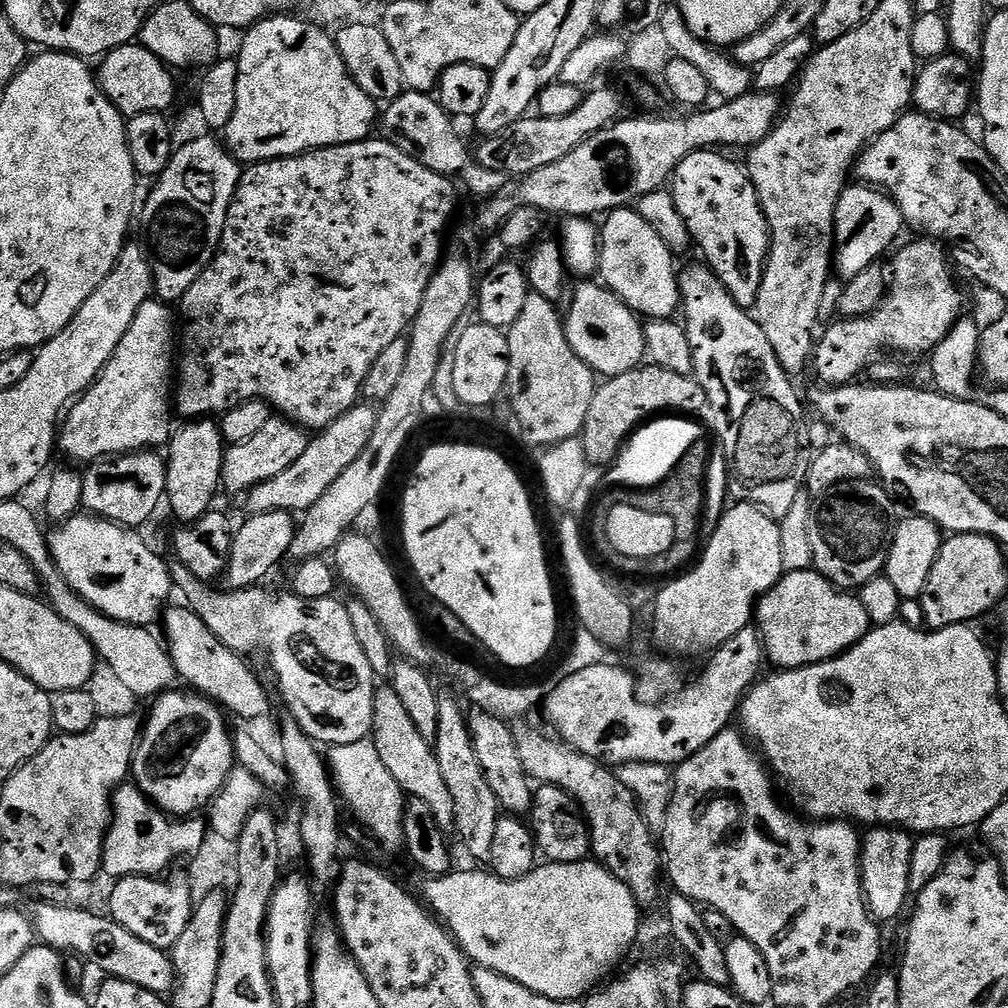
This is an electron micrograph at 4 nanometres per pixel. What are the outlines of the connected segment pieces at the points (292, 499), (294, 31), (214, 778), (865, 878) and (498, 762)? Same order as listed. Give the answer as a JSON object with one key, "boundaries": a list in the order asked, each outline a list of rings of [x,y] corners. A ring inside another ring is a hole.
{"boundaries":[[[[360,402],[355,408],[344,412],[329,428],[323,429],[319,434],[313,435],[309,439],[306,450],[298,462],[294,462],[282,474],[270,478],[262,484],[257,484],[251,492],[247,493],[248,512],[255,514],[258,512],[286,512],[289,514],[303,514],[308,511],[330,486],[334,486],[334,481],[338,479],[338,474],[366,450],[370,438],[374,434],[376,426],[377,409],[371,403]]],[[[273,14],[266,20],[259,20],[243,33],[244,41],[240,44],[240,56],[235,57],[238,66],[238,106],[234,106],[234,118],[230,118],[228,127],[223,129],[222,140],[229,152],[241,165],[261,164],[267,160],[283,160],[286,156],[301,156],[303,152],[311,152],[317,148],[329,148],[335,144],[356,144],[360,140],[369,139],[378,124],[378,104],[354,82],[342,62],[342,54],[338,54],[335,39],[323,28],[309,23],[304,18],[295,20],[292,14]]],[[[169,690],[155,697],[154,703],[156,703],[156,705],[153,706],[152,713],[149,714],[148,720],[146,716],[146,723],[143,725],[140,733],[140,742],[136,746],[136,753],[132,759],[132,771],[130,776],[142,795],[148,797],[159,811],[165,812],[173,818],[188,818],[193,814],[199,813],[196,812],[199,808],[207,809],[212,801],[215,800],[216,795],[220,792],[221,788],[223,788],[225,782],[228,781],[228,775],[230,775],[234,767],[233,733],[231,731],[228,732],[228,724],[224,721],[226,716],[219,704],[209,700],[207,696],[201,696],[192,690],[183,690],[184,692],[178,691],[179,690]]],[[[872,826],[863,833],[860,846],[860,881],[864,887],[864,901],[868,903],[868,915],[871,919],[877,922],[896,920],[904,908],[904,903],[908,899],[910,900],[908,886],[910,884],[910,856],[913,843],[913,837],[899,828]]],[[[479,710],[469,711],[466,719],[474,754],[478,756],[478,766],[482,766],[486,786],[490,786],[490,790],[494,790],[494,798],[509,817],[527,817],[532,811],[534,788],[522,766],[522,760],[518,758],[513,725]]]]}

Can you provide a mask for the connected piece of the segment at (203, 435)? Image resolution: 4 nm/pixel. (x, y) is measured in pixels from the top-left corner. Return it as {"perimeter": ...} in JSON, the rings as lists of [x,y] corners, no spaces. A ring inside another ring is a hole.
{"perimeter":[[[196,418],[191,422],[184,422],[184,425],[177,427],[173,431],[166,445],[166,463],[168,473],[166,474],[166,504],[172,507],[174,515],[184,524],[195,524],[202,519],[213,507],[212,499],[216,496],[216,491],[221,491],[222,466],[224,465],[224,453],[226,445],[224,436],[220,432],[219,423],[212,418]]]}

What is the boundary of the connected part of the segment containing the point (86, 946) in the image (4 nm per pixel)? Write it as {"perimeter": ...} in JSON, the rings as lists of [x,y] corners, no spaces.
{"perimeter":[[[36,904],[30,911],[32,927],[41,945],[54,948],[61,954],[73,952],[89,960],[105,977],[132,982],[154,994],[167,997],[176,987],[176,971],[171,955],[165,949],[150,946],[142,938],[130,934],[111,915],[95,916],[84,908],[63,908],[60,904]]]}

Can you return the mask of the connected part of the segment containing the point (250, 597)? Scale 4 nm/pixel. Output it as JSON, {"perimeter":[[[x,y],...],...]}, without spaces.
{"perimeter":[[[179,562],[171,565],[173,585],[185,596],[187,607],[210,626],[214,634],[227,648],[239,656],[251,657],[251,652],[261,648],[268,652],[268,664],[274,675],[280,679],[280,696],[288,707],[287,715],[298,722],[298,726],[315,740],[317,745],[346,746],[359,740],[369,739],[374,718],[374,698],[378,687],[378,677],[372,672],[362,652],[361,643],[354,634],[347,603],[339,604],[336,598],[326,600],[303,600],[291,594],[275,596],[267,592],[264,586],[253,586],[243,590],[223,590],[215,592],[211,583],[199,580],[186,566]]]}

